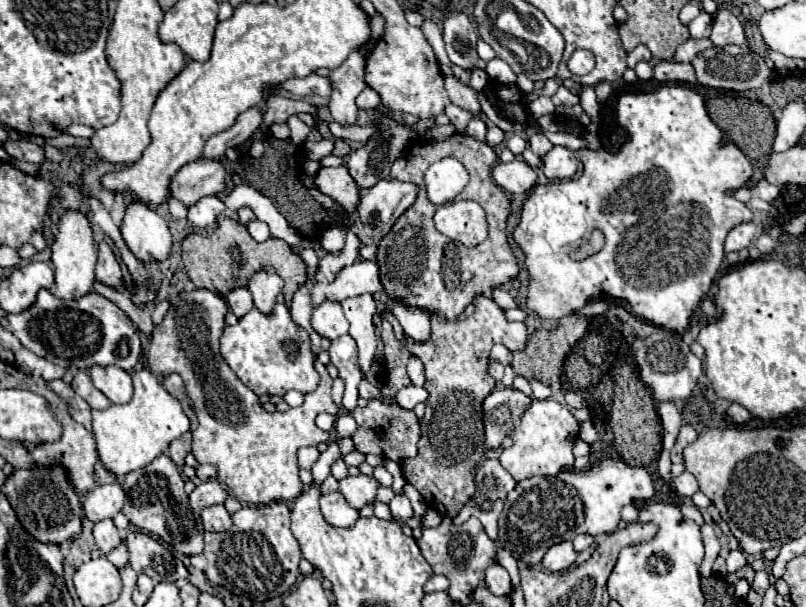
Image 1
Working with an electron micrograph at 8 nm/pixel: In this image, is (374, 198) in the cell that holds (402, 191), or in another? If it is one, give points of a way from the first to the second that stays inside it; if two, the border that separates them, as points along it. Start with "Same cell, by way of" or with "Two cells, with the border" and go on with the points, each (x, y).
Same cell, by way of (388, 189)

